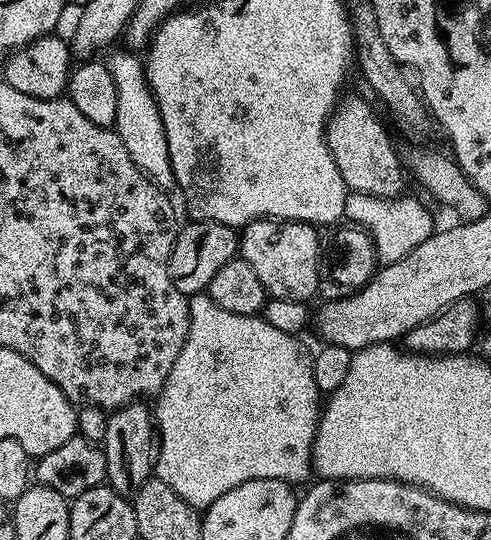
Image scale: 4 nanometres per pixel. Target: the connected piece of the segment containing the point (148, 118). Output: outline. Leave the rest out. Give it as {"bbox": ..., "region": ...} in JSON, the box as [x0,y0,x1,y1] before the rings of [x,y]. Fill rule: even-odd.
{"bbox":[108,52,175,189],"region":[[[114,52],[108,59],[108,67],[116,82],[116,122],[113,131],[124,142],[132,162],[157,188],[173,189],[175,182],[172,158],[168,158],[168,138],[164,134],[160,110],[150,93],[150,83],[146,81],[143,61],[139,57],[137,60],[130,52]]]}

